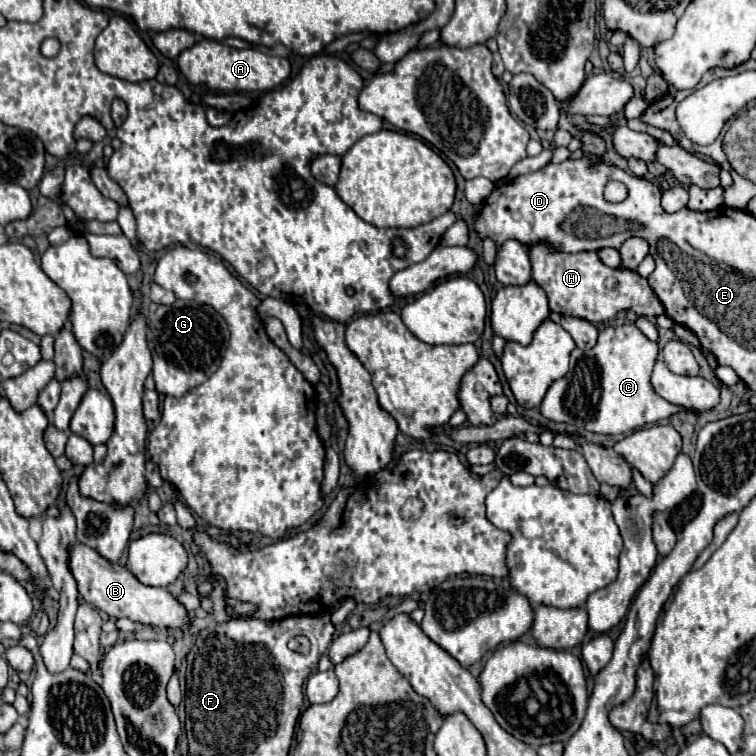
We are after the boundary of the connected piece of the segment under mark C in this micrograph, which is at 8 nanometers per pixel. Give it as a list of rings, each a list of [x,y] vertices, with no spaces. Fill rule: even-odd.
[[[633,323],[607,327],[601,331],[593,349],[575,349],[571,353],[569,373],[549,387],[539,411],[551,421],[569,423],[579,429],[605,435],[627,433],[667,419],[677,411],[685,411],[683,407],[667,403],[651,387],[649,377],[657,353],[657,343],[649,341]]]

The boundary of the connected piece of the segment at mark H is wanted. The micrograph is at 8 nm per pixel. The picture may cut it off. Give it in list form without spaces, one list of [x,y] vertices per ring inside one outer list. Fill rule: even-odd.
[[[537,241],[527,247],[527,253],[533,265],[533,279],[547,293],[551,311],[581,317],[591,323],[609,321],[625,309],[643,317],[657,317],[663,313],[663,307],[659,305],[659,299],[655,297],[647,279],[643,279],[637,271],[607,267],[599,259],[597,251],[569,255],[555,249],[549,241]],[[611,279],[615,279],[617,283],[613,285]]]

